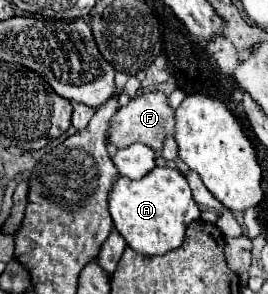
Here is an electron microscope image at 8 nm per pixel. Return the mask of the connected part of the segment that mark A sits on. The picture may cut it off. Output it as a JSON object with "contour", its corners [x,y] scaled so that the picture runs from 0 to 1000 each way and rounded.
{"contour":[[[593,565],[526,612],[444,599],[407,660],[407,721],[422,769],[459,796],[474,837],[541,871],[593,871],[675,844],[698,769],[750,735],[698,605],[668,578]]]}

